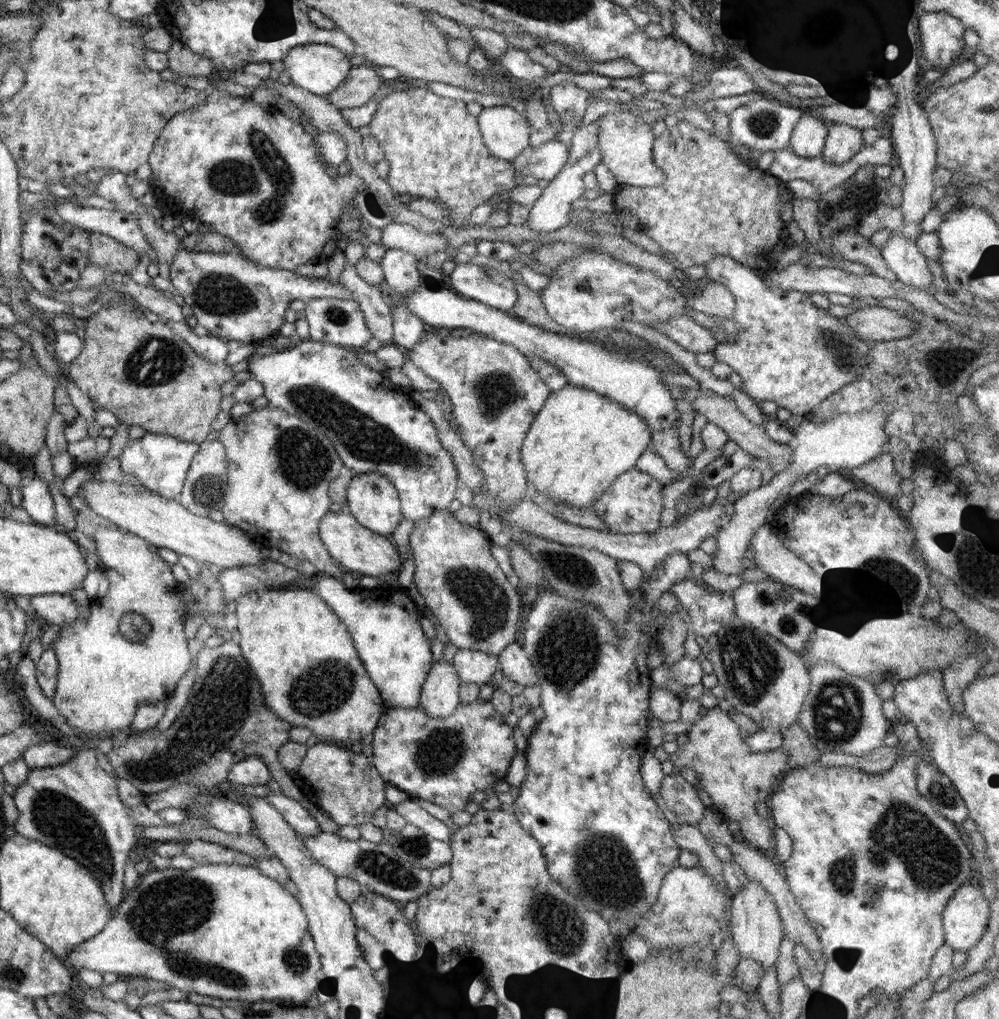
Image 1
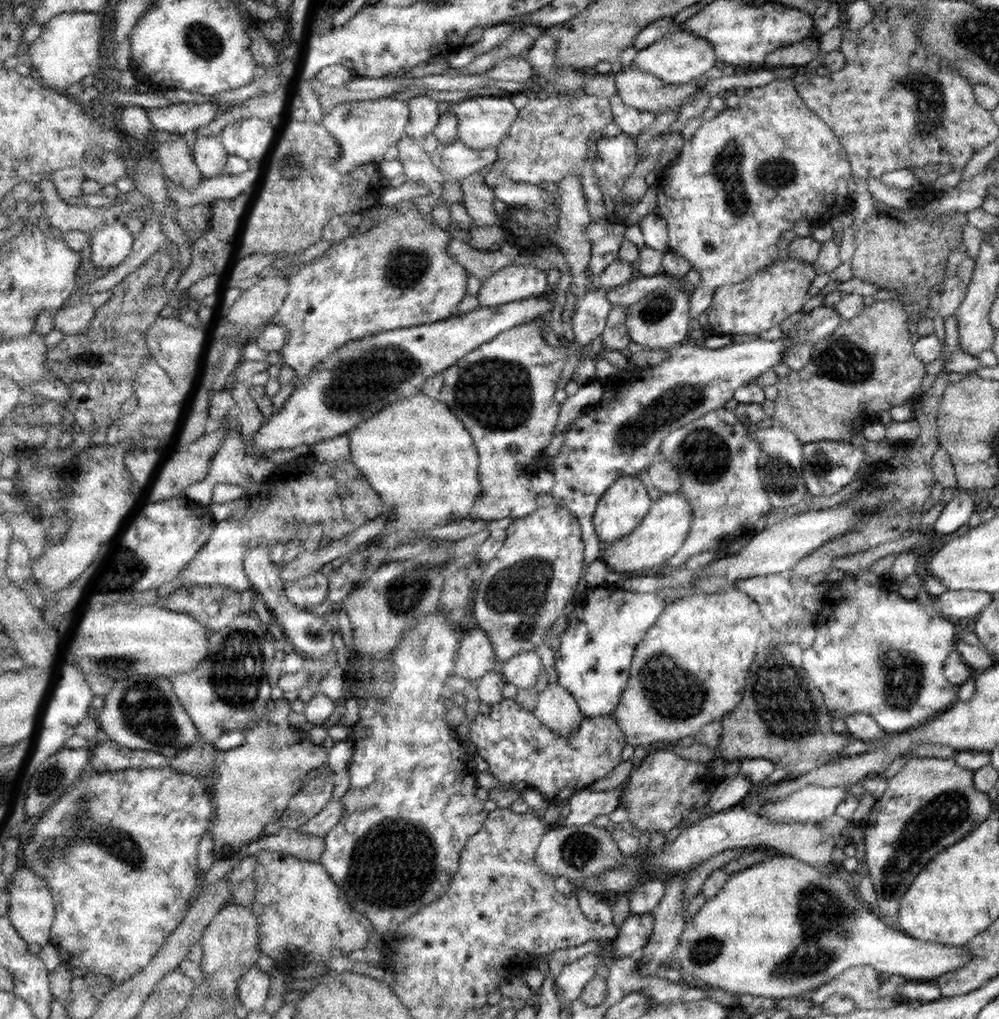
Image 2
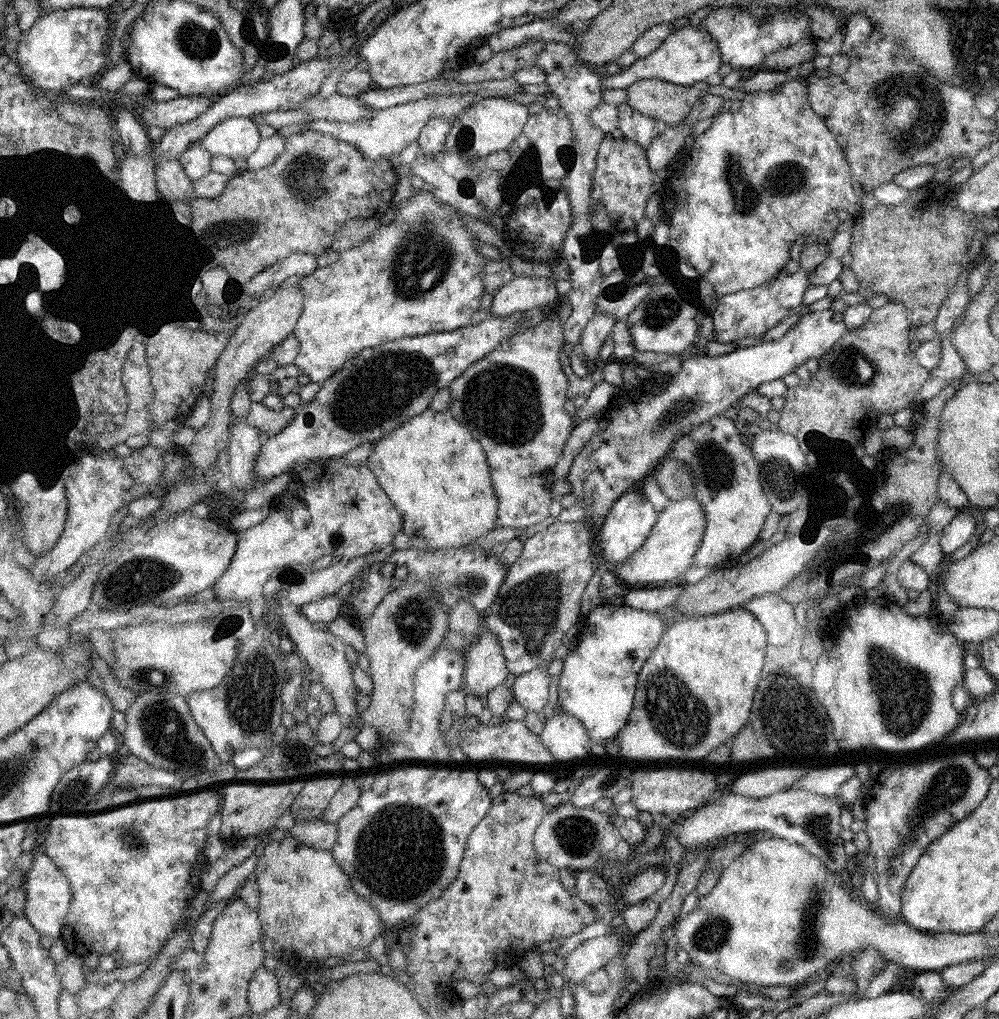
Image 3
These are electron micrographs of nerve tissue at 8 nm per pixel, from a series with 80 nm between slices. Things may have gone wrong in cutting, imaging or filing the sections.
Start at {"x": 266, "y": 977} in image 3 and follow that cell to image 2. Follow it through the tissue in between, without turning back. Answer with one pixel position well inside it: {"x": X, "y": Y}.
{"x": 253, "y": 987}

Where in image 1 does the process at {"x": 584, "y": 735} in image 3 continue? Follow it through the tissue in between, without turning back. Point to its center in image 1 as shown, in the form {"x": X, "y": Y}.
{"x": 440, "y": 696}

